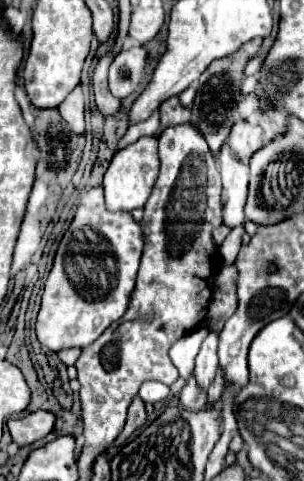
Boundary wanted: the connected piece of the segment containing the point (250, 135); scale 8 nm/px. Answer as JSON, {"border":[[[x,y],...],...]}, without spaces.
{"border":[[[236,122],[230,138],[228,138],[228,146],[234,152],[234,156],[242,162],[248,162],[252,158],[254,152],[258,152],[264,142],[262,142],[262,128],[252,126],[248,122]]]}

